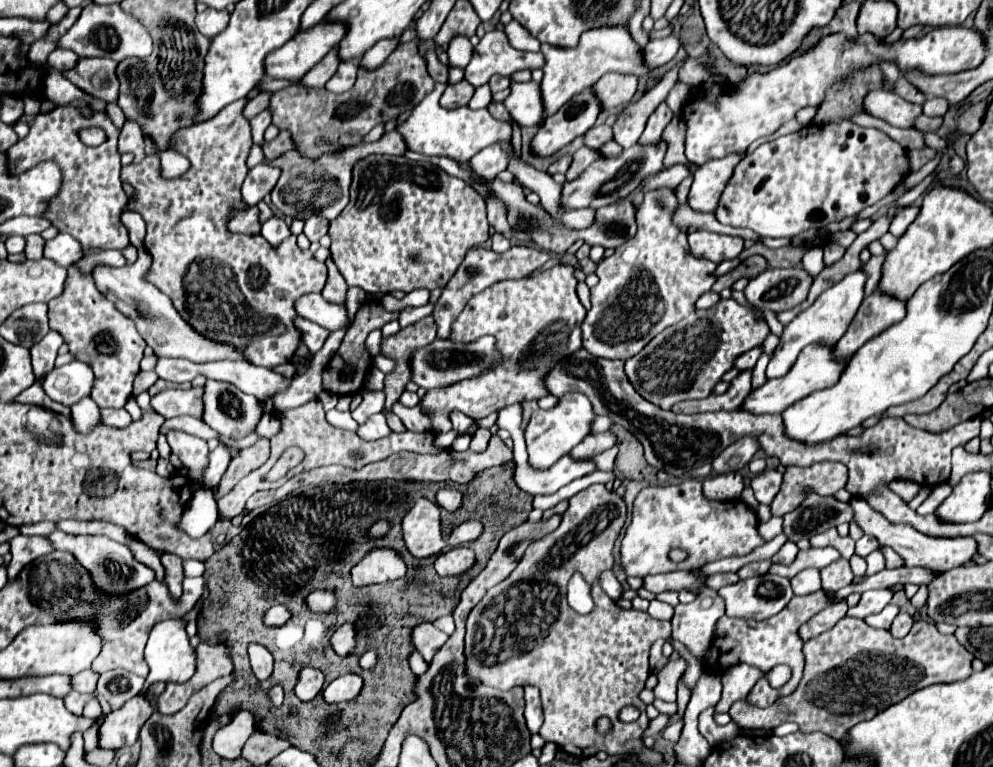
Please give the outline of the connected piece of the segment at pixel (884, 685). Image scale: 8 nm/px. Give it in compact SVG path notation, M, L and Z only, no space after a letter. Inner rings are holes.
M841 618L841 622L837 622L837 626L833 626L831 630L807 640L803 644L803 654L805 654L805 674L793 694L779 698L775 706L767 706L767 708L755 708L739 700L729 710L733 722L737 722L745 730L755 730L755 728L773 730L783 722L795 722L799 724L801 732L819 730L841 742L845 740L851 726L855 726L861 720L873 718L877 712L889 708L891 704L901 702L903 698L925 686L967 680L969 674L973 672L971 662L975 658L965 646L957 642L955 636L941 634L937 626L931 622L917 620L905 638L893 638L889 630L871 628L859 618Z

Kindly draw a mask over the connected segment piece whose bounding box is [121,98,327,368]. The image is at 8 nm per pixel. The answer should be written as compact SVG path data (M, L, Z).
M241 98L231 106L225 106L215 118L175 132L169 148L181 152L191 162L191 168L181 178L163 180L159 176L159 156L145 156L145 160L139 164L123 166L121 180L129 182L137 190L137 198L129 202L127 210L139 212L147 224L145 248L153 256L149 280L173 300L173 306L195 330L205 336L213 336L213 340L233 342L247 354L249 362L255 366L275 368L283 362L289 362L297 346L303 342L303 336L299 334L299 330L295 330L295 302L303 294L323 290L327 282L327 266L317 262L309 250L301 250L295 242L295 236L283 240L283 244L279 246L271 246L263 236L229 232L229 216L233 212L247 209L247 205L241 200L240 190L247 176L245 160L249 156L253 140L249 122L241 114L245 102L247 100Z

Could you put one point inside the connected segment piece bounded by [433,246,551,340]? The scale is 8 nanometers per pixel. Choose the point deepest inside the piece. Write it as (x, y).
(481, 267)

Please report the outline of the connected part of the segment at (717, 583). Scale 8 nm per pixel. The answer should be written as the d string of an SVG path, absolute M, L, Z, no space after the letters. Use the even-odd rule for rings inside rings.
M711 574L711 578L707 578L707 586L709 588L713 588L713 590L719 590L719 588L723 588L723 586L727 586L727 584L735 584L739 578L737 578L737 574Z

